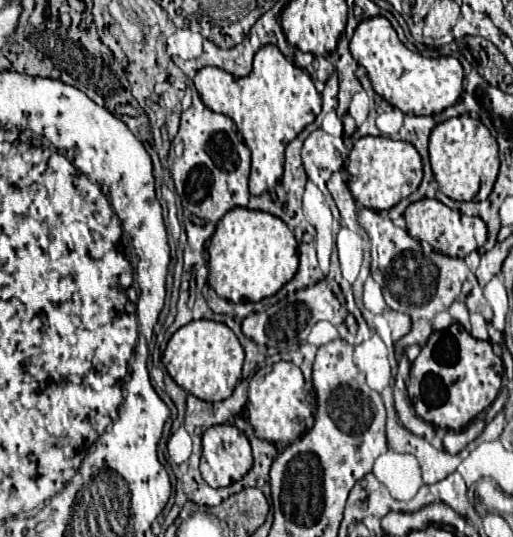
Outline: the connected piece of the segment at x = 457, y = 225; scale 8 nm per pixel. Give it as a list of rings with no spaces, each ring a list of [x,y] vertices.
[[[422,199],[422,201],[412,203],[406,209],[404,217],[408,223],[408,233],[414,239],[426,241],[432,245],[434,251],[440,251],[450,257],[462,259],[462,257],[470,255],[472,251],[478,251],[480,247],[484,247],[484,243],[488,239],[488,227],[486,227],[486,223],[482,223],[480,217],[468,217],[458,211],[452,211],[450,207],[446,207],[438,199]]]

